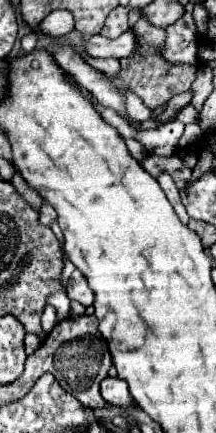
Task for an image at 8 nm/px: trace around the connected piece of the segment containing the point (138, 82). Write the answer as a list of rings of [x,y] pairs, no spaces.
[[[140,18],[134,24],[134,28],[136,28],[136,34],[142,38],[140,44],[144,44],[144,48],[140,48],[140,52],[136,52],[136,56],[128,56],[128,58],[120,60],[120,64],[122,64],[120,78],[122,80],[114,80],[114,84],[118,90],[122,90],[124,86],[132,88],[144,100],[144,104],[150,110],[154,110],[160,104],[168,102],[172,96],[188,92],[196,78],[196,68],[192,68],[188,64],[178,64],[178,66],[164,64],[164,60],[160,60],[160,56],[156,56],[156,48],[152,48],[152,44],[160,44],[160,40],[164,40],[164,28],[156,28],[156,26],[148,24],[146,18]]]

